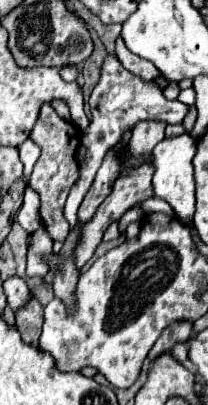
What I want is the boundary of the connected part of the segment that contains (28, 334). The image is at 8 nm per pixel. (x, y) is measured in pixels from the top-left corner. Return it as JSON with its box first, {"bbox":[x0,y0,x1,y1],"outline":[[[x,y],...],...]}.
{"bbox":[16,299,44,345],"outline":[[[36,299],[16,313],[16,329],[20,331],[22,341],[28,345],[36,345],[36,339],[40,337],[42,331],[42,323],[44,323],[42,305]]]}

